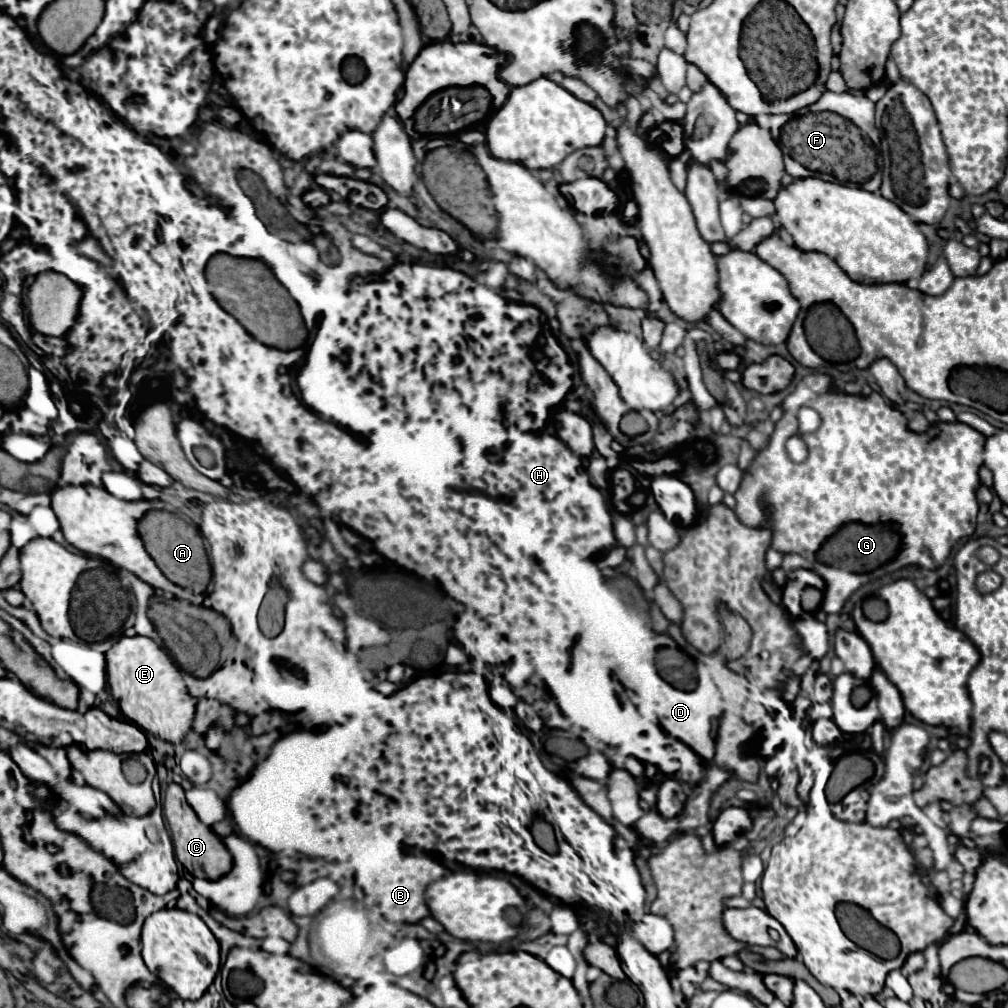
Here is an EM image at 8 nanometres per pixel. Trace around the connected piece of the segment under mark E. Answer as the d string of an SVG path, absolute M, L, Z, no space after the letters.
M123 636L105 654L107 680L113 698L119 702L121 712L135 722L141 730L151 732L171 744L177 744L191 730L197 700L187 692L181 670L163 648L147 636Z

